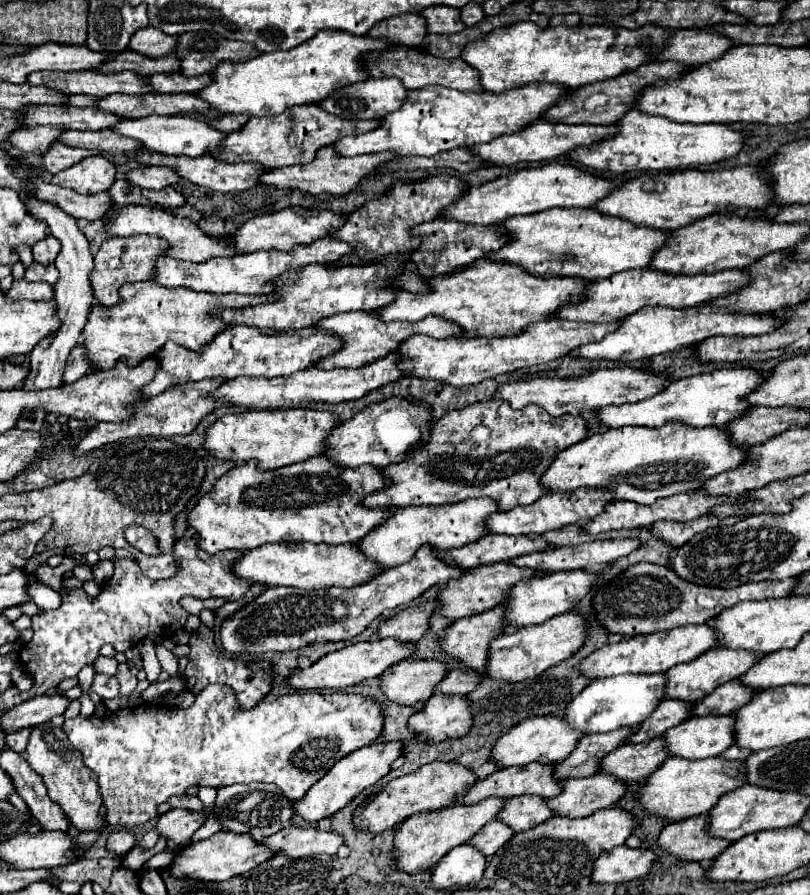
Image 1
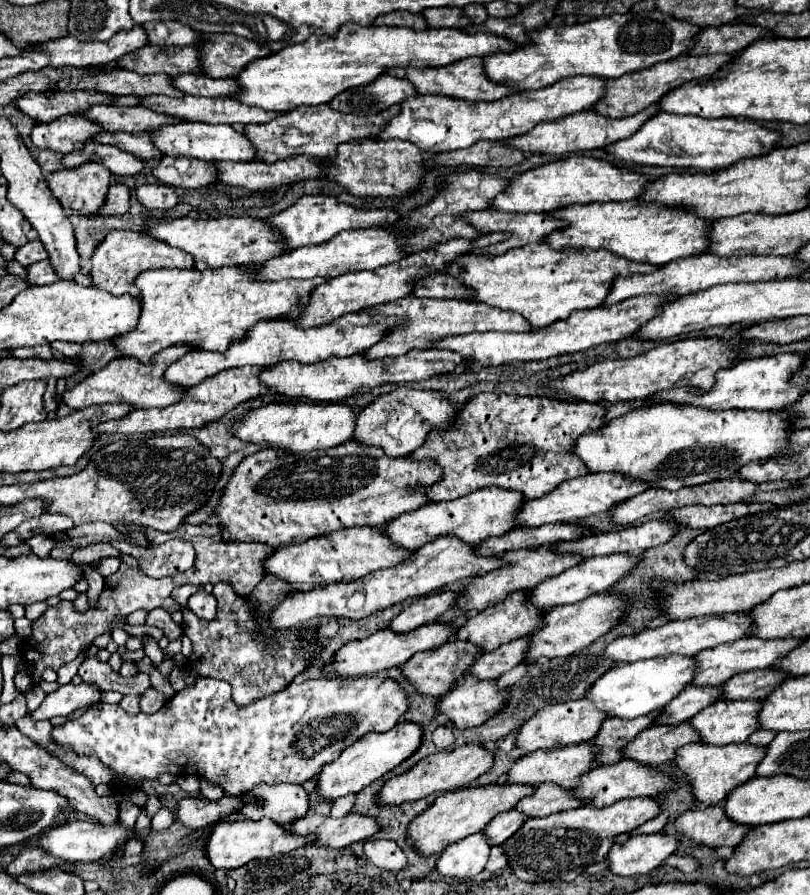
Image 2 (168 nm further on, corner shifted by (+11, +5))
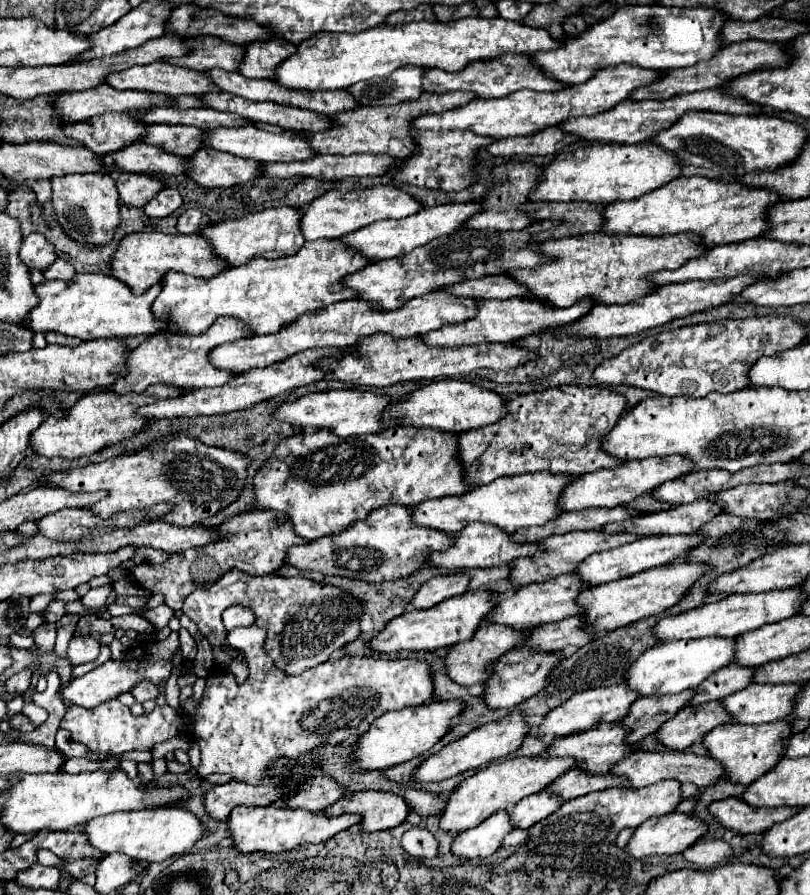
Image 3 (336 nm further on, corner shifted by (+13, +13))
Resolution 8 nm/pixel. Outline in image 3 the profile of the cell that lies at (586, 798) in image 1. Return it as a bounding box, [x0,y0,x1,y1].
[611,751,725,789]

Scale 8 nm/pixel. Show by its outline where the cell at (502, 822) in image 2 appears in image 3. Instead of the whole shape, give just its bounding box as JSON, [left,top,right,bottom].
[509,791,563,829]

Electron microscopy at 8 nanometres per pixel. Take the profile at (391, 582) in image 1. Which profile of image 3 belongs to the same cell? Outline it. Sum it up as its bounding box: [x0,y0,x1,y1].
[429,523,539,569]

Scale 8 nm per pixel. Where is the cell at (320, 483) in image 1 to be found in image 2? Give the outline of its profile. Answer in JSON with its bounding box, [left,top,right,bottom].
[213,441,441,547]

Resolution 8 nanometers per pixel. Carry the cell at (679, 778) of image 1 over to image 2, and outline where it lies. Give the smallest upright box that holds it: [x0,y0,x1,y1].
[675,743,765,807]

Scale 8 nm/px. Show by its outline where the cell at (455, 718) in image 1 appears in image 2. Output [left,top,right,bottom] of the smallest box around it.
[437,677,505,729]

